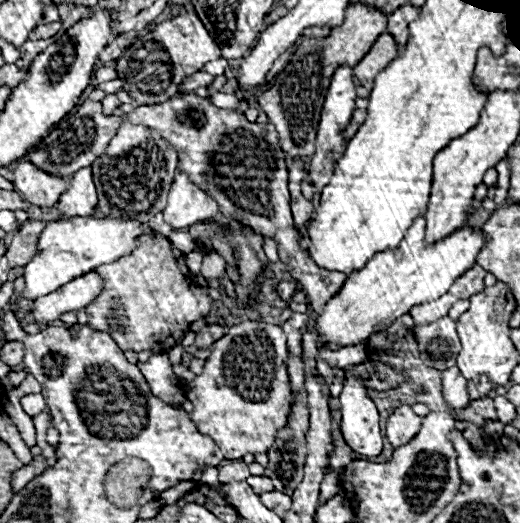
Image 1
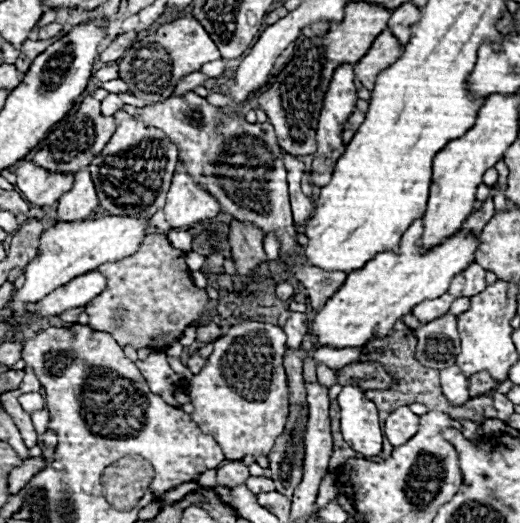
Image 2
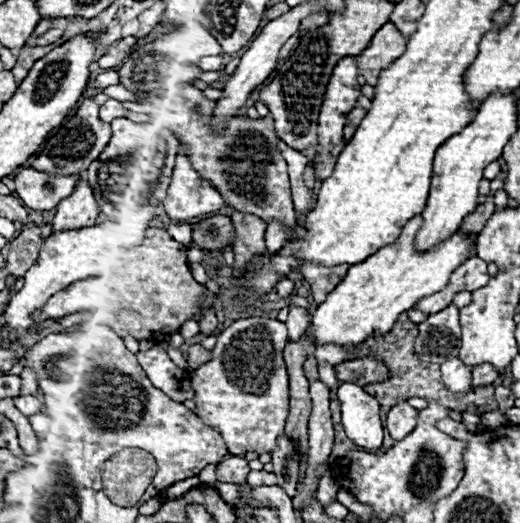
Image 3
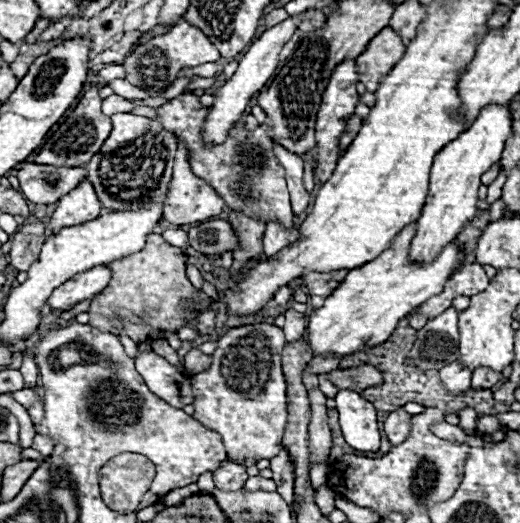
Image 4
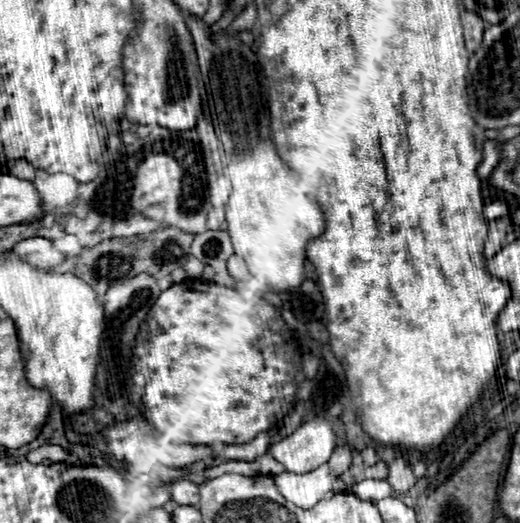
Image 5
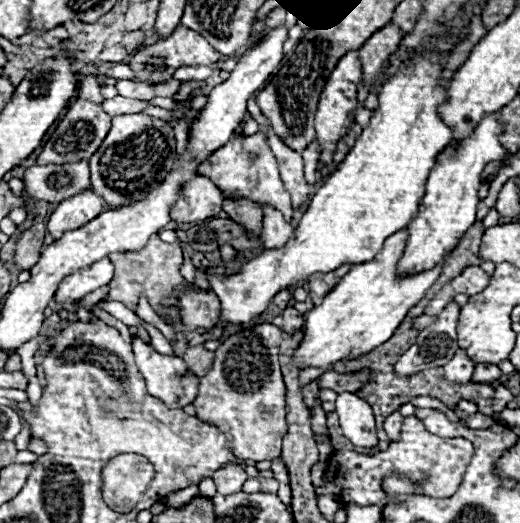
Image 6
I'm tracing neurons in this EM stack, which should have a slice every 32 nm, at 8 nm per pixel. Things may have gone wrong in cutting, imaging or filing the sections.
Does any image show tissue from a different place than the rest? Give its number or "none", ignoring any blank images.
5

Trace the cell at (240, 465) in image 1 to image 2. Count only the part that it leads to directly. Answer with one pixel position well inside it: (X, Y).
(235, 473)

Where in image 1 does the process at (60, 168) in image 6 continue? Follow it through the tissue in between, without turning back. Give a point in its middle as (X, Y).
(41, 190)

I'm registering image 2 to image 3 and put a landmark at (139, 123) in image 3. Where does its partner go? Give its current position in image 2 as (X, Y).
(138, 117)

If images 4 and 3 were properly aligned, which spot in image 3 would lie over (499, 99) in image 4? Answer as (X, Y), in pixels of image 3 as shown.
(501, 93)

